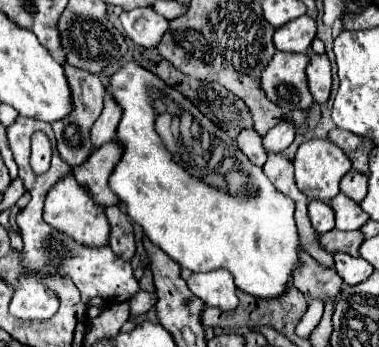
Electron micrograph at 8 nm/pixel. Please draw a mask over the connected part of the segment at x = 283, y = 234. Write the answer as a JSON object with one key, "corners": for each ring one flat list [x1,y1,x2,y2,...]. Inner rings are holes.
{"corners":[[128,63,128,65,126,65,126,67,122,67,122,69,118,71,118,73,114,73,114,75,112,75,112,79,110,79,110,85,112,85,112,97,114,97,114,99,116,99,116,101,118,101,120,105,122,105,122,109,124,109,124,115,122,115,122,121,120,121,120,125,118,125,118,141,120,141,122,145,124,145,124,155,122,155,122,159,120,159,120,163,116,165,116,169,114,169,114,173,110,175,110,187,112,187,112,191,114,191,116,195,120,195,120,201,122,201,122,203,126,203,126,213,128,213,128,217,130,217,130,219,132,219,134,223,138,223,138,225,142,225,142,229,144,229,144,235,146,235,146,237,148,237,148,239,150,239,150,241,152,241,152,243,154,243,156,247,160,247,160,249,162,249,162,251,164,251,164,253,166,253,168,257,172,257,172,259,174,259,174,261,176,261,176,263,178,263,180,267,186,267,186,269,190,269,190,271,194,271,194,273,196,273,196,271,214,271,214,269,226,269,226,271,230,271,230,273,232,273,232,277,234,277,234,283,236,283,236,287,238,287,240,291,244,291,244,293,248,293,248,295,252,295,252,297,258,297,258,299,276,299,276,297,280,297,280,295,284,295,284,293,288,291,288,285,290,285,290,281,292,281,292,273,294,273,294,269,296,269,296,267,300,265,300,257,298,257,298,249,300,249,300,241,298,241,298,229,296,227,296,223,294,223,294,201,292,201,290,197,286,197,286,195,282,195,282,193,280,193,280,191,278,191,278,189,276,189,276,187,274,187,274,185,270,183,270,179,268,179,268,177,264,175,264,171,262,171,260,167,256,167,256,165,252,165,252,163,248,161,248,158,245,155,240,154,241,152,239,152,239,157,237,157,238,163,240,165,241,170,249,174,250,179,252,179,252,185,254,185,254,187,258,187,258,191,256,194,250,195,249,197,234,197,228,192,225,192,221,189,214,189,214,187,210,187,210,185,206,185,206,183,202,183,200,179,194,179,194,177,192,177,192,175,189,174,180,164,174,161,172,153,170,153,170,151,166,149,166,147,164,146,164,141,162,141,162,139,158,139,158,133,154,131,154,118,157,117,157,114,154,111,154,105,153,105,154,99,156,99,158,95,164,94,164,95,168,95,170,99,172,99,172,101,174,101,175,103,182,103,182,105,186,105,186,103,183,104,184,102,186,102,186,100,181,101,181,99,184,99,184,96,181,96,182,94,177,92,172,87,166,87,166,85,164,85,164,83,162,83,162,81,160,81,160,79,158,79,156,75,150,75,150,71,146,71,146,69,142,69,142,67,138,67,136,63]]}

